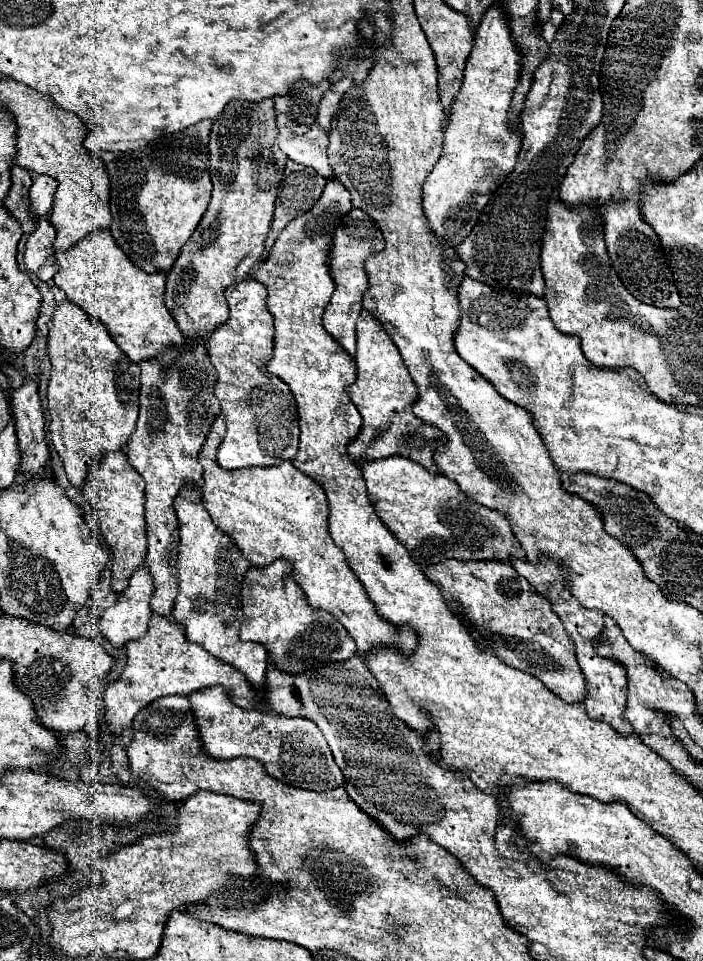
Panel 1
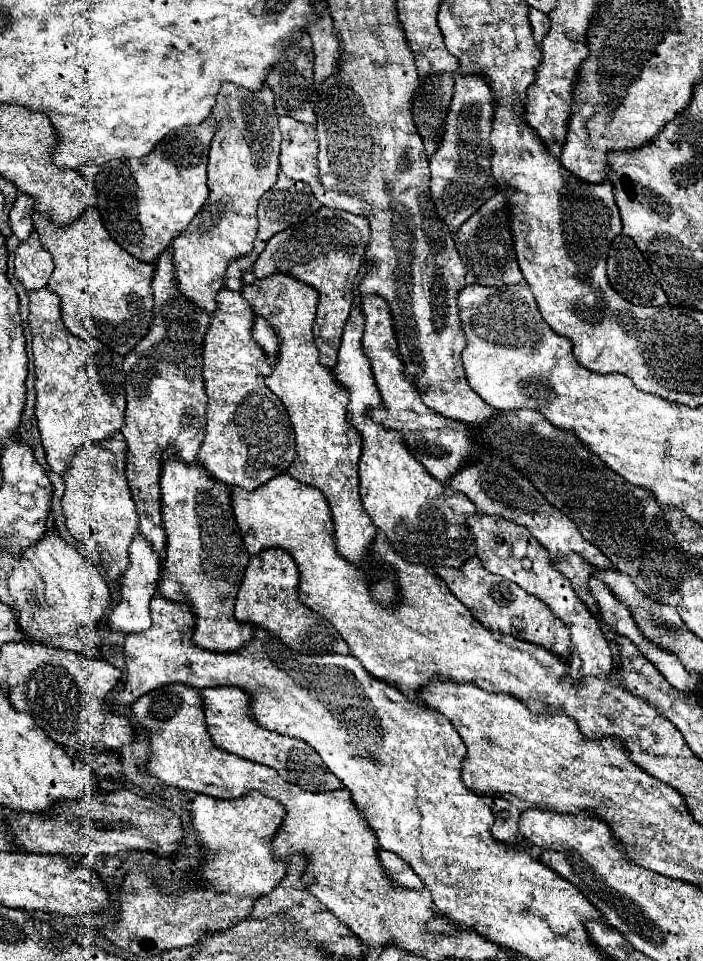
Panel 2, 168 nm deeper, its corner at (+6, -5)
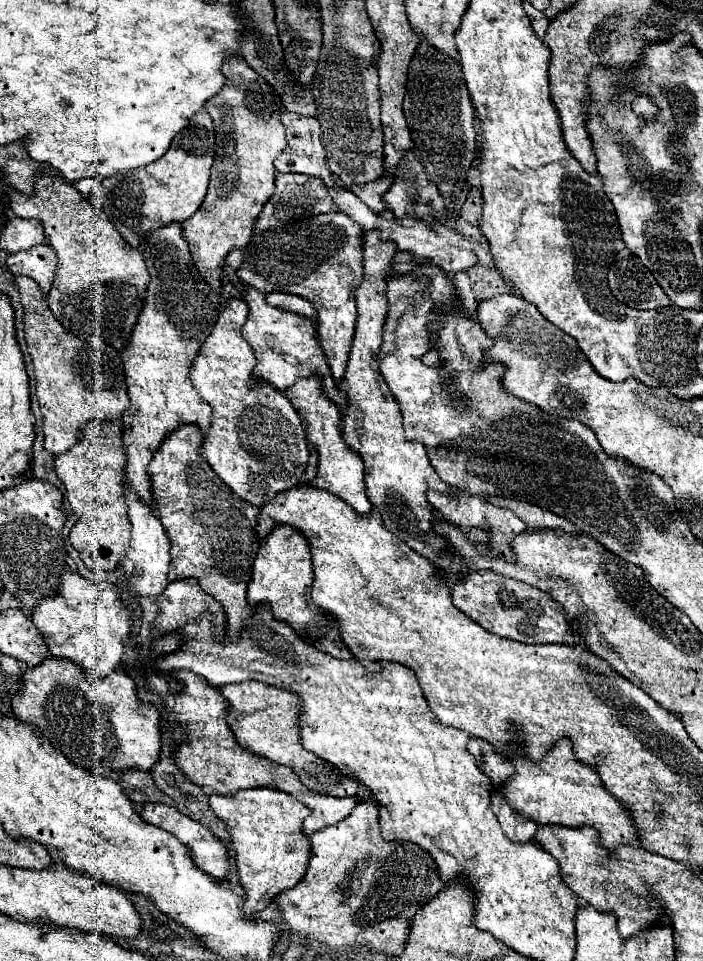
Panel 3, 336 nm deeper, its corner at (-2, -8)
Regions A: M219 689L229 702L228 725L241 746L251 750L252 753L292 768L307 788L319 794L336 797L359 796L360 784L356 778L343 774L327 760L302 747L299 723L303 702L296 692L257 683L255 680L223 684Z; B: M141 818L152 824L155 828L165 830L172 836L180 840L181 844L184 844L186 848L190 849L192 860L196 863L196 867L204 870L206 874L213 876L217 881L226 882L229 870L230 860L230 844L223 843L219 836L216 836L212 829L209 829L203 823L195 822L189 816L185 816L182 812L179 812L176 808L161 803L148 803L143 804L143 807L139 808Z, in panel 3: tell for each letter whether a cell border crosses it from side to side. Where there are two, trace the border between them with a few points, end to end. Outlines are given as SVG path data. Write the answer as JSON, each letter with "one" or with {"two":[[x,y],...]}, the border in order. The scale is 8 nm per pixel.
{"A":"one","B":"one"}

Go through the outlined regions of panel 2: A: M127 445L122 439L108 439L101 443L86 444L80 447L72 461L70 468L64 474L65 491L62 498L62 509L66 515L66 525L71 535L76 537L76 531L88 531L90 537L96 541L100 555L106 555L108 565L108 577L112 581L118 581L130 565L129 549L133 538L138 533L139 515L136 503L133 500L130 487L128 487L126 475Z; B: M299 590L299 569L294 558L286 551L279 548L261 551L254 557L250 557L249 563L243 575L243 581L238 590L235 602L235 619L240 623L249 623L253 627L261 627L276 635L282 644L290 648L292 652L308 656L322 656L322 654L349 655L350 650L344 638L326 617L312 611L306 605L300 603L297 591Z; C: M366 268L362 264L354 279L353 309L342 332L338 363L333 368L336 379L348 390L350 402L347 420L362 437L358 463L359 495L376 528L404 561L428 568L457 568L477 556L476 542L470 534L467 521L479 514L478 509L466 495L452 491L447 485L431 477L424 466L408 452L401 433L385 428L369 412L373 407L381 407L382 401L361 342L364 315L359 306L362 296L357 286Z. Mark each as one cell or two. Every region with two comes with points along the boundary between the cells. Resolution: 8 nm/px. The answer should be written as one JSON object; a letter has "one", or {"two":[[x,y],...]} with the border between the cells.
{"A":"one","B":"one","C":"one"}

